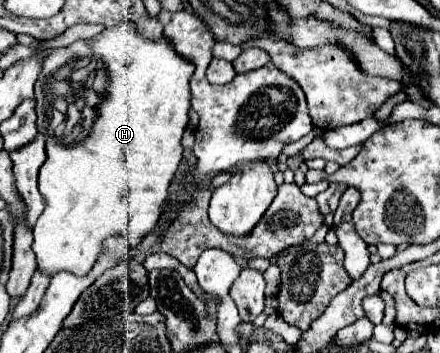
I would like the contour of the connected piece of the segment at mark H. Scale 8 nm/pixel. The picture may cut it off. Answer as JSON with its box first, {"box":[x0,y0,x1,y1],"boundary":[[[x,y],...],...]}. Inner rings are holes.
{"box":[33,21,193,277],"boundary":[[[127,21],[121,25],[115,25],[113,29],[101,31],[97,37],[87,41],[75,41],[69,47],[63,49],[43,49],[43,67],[39,73],[39,79],[34,85],[34,98],[36,100],[35,111],[37,114],[37,127],[41,133],[45,133],[47,141],[47,153],[49,159],[39,171],[39,193],[45,199],[45,209],[39,215],[33,235],[33,253],[37,255],[37,271],[45,275],[55,275],[59,271],[69,271],[77,277],[87,275],[93,265],[97,263],[101,251],[105,251],[105,239],[119,235],[127,239],[129,249],[135,249],[141,239],[157,225],[157,219],[163,209],[163,201],[167,199],[167,191],[171,185],[171,179],[181,163],[183,147],[181,137],[185,131],[185,125],[189,121],[189,77],[193,75],[193,65],[189,61],[175,55],[175,49],[169,45],[169,41],[163,37],[161,41],[151,41],[153,49],[161,53],[149,53],[149,41],[143,41],[143,37],[137,37],[137,29],[129,25]],[[97,56],[107,71],[107,87],[105,95],[95,107],[95,119],[91,125],[91,133],[75,141],[73,145],[65,147],[59,143],[59,139],[49,133],[47,125],[47,99],[43,93],[43,85],[46,85],[49,75],[54,74],[61,65],[65,65],[71,59],[77,57]]]}

